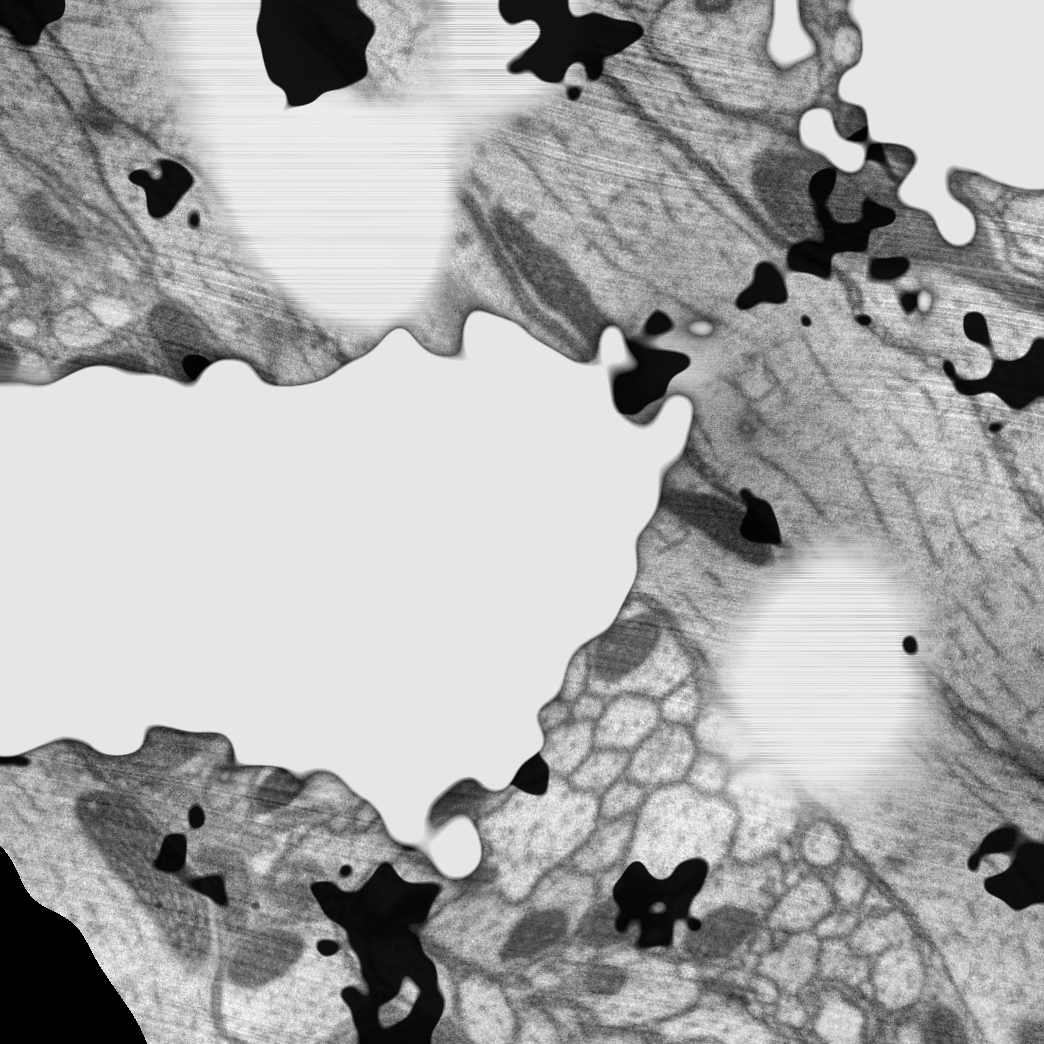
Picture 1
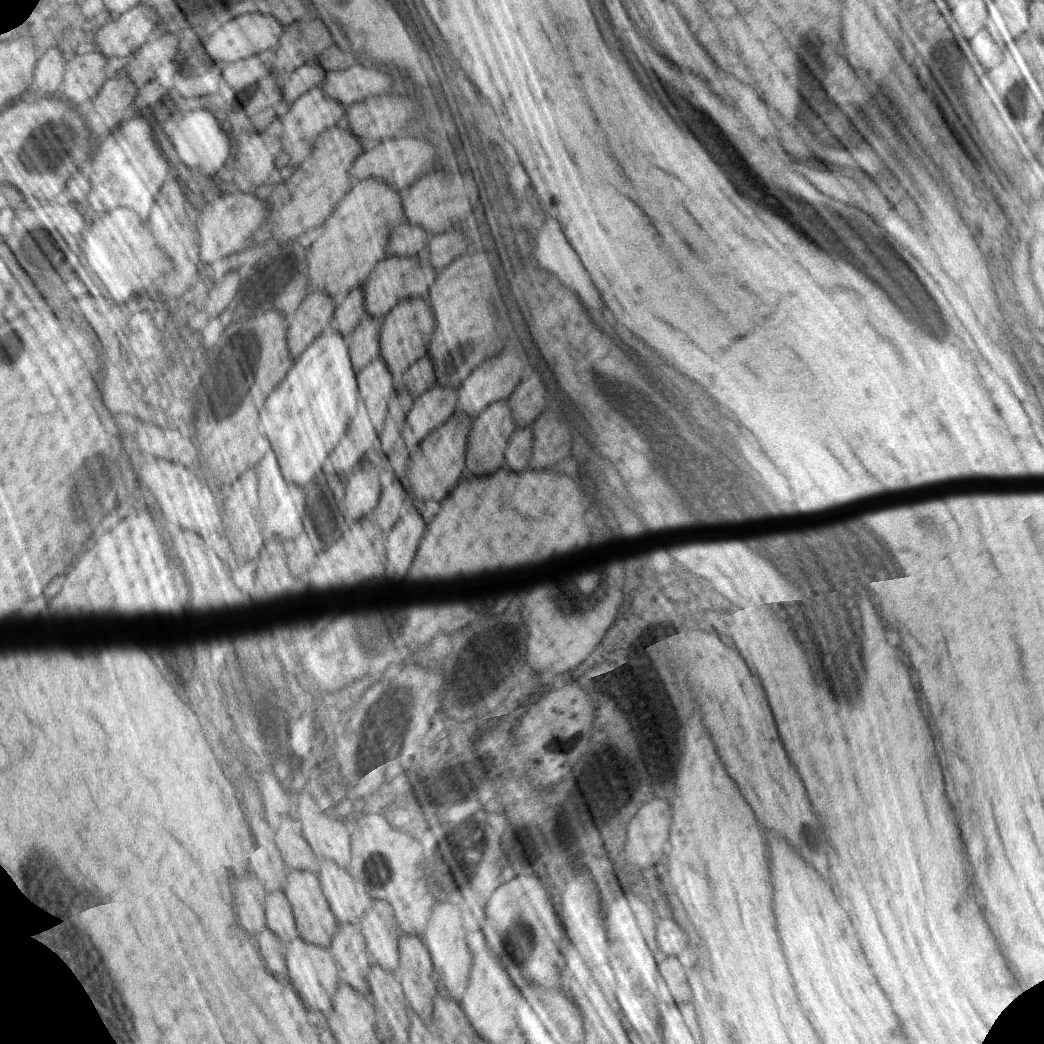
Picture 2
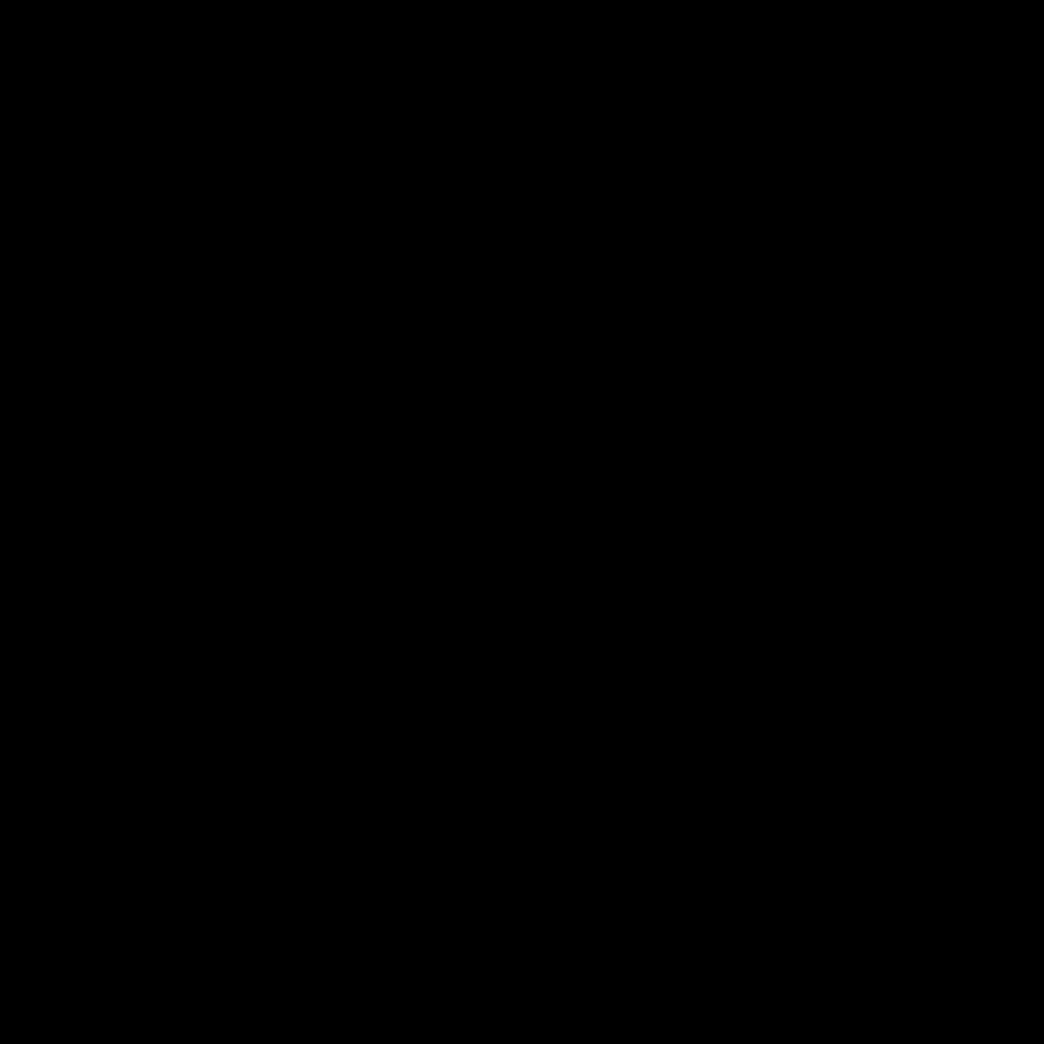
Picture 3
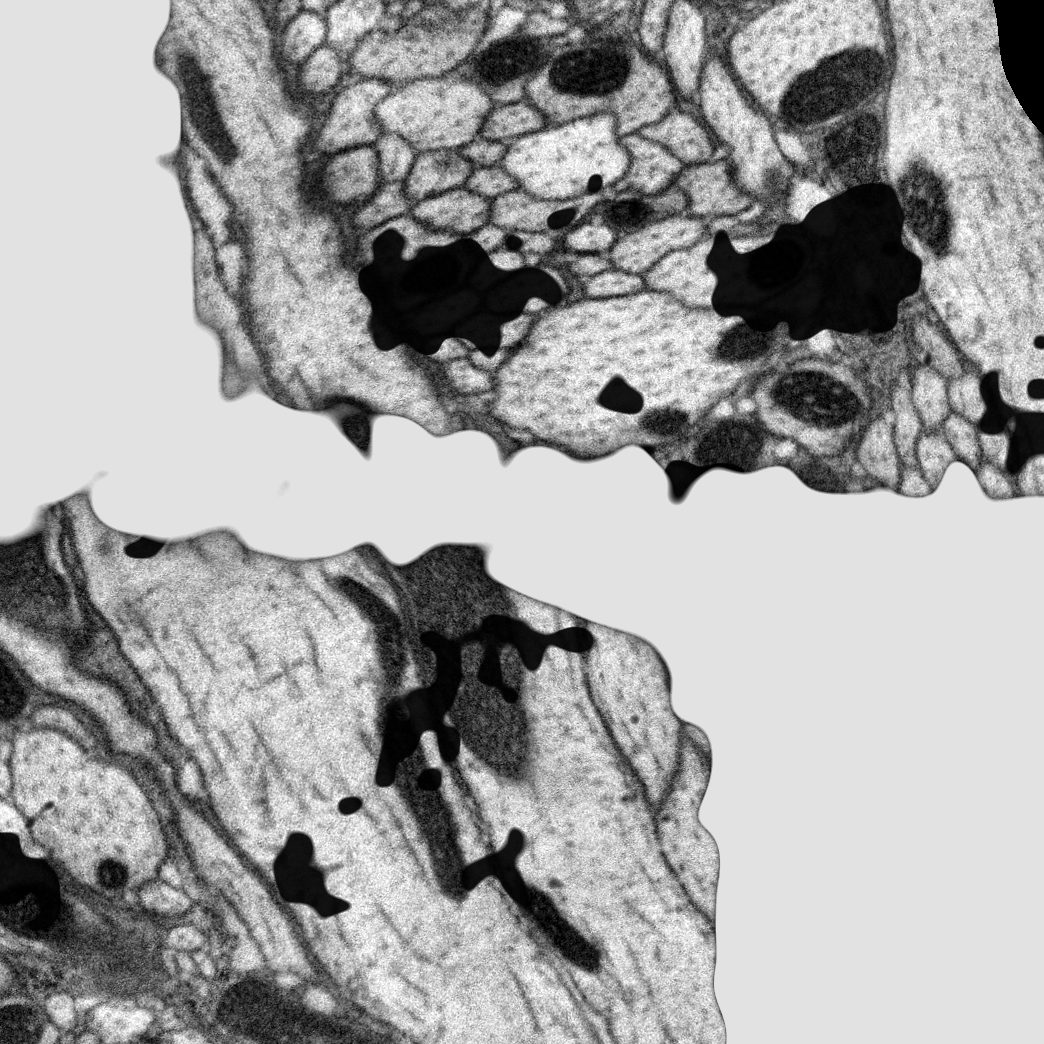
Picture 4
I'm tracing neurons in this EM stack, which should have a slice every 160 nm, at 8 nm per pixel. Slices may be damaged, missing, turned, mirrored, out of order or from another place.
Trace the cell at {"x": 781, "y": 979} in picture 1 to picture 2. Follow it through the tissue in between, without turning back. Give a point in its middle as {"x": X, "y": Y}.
{"x": 256, "y": 154}

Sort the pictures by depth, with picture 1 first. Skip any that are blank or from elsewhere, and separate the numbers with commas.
1, 4, 2

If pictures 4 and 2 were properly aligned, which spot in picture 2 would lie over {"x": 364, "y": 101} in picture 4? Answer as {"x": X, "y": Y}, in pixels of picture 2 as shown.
{"x": 358, "y": 176}

